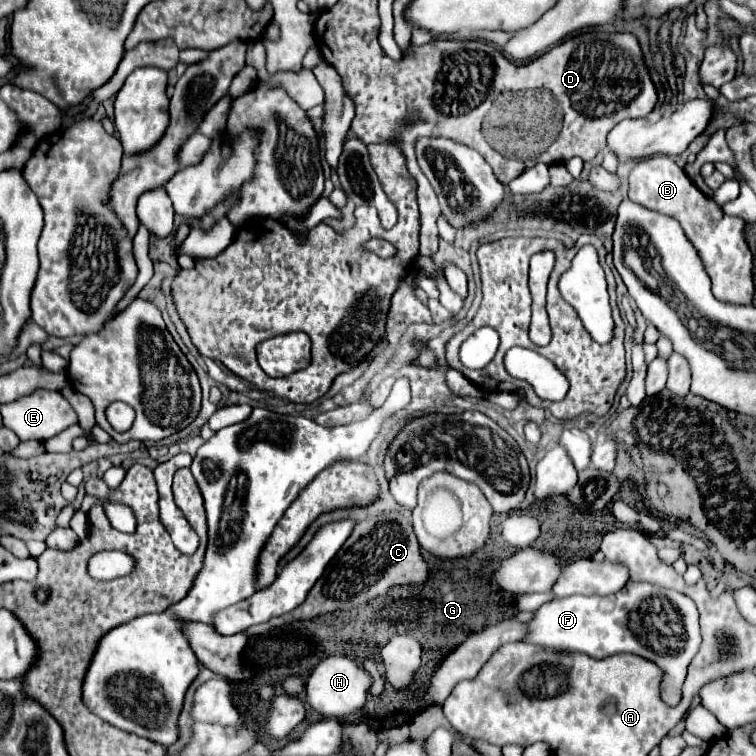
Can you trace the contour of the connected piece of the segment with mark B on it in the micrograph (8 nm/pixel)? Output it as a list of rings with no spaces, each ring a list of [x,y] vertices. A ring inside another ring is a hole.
[[[653,156],[641,160],[631,170],[629,200],[679,220],[681,228],[685,230],[691,244],[697,248],[701,260],[705,262],[705,270],[713,282],[713,294],[717,300],[731,302],[731,304],[753,302],[753,294],[755,294],[753,254],[743,234],[747,220],[725,214],[715,200],[705,198],[705,194],[689,180],[689,176],[669,156]]]

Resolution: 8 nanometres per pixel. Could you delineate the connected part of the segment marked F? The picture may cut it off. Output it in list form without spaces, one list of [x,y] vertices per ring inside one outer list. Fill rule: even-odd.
[[[627,582],[623,590],[611,596],[567,596],[567,598],[553,598],[545,602],[535,616],[527,622],[527,634],[523,642],[549,648],[549,650],[569,650],[569,652],[583,652],[589,654],[591,658],[607,658],[613,654],[621,652],[631,652],[639,654],[643,658],[649,658],[651,662],[659,664],[665,670],[665,680],[663,680],[663,690],[661,696],[669,704],[679,702],[679,688],[681,682],[685,680],[687,666],[691,658],[697,654],[699,644],[701,644],[701,634],[699,634],[699,622],[697,622],[697,606],[691,598],[659,588],[653,584],[637,584],[637,582]]]

